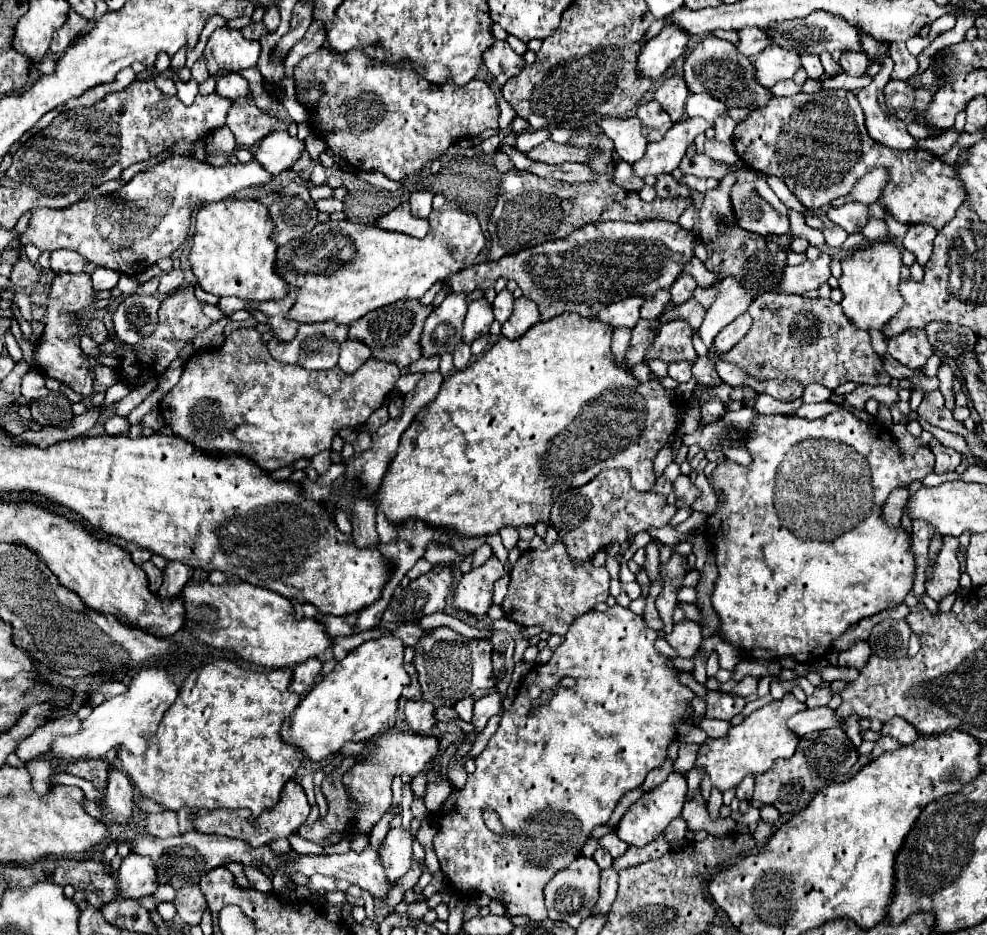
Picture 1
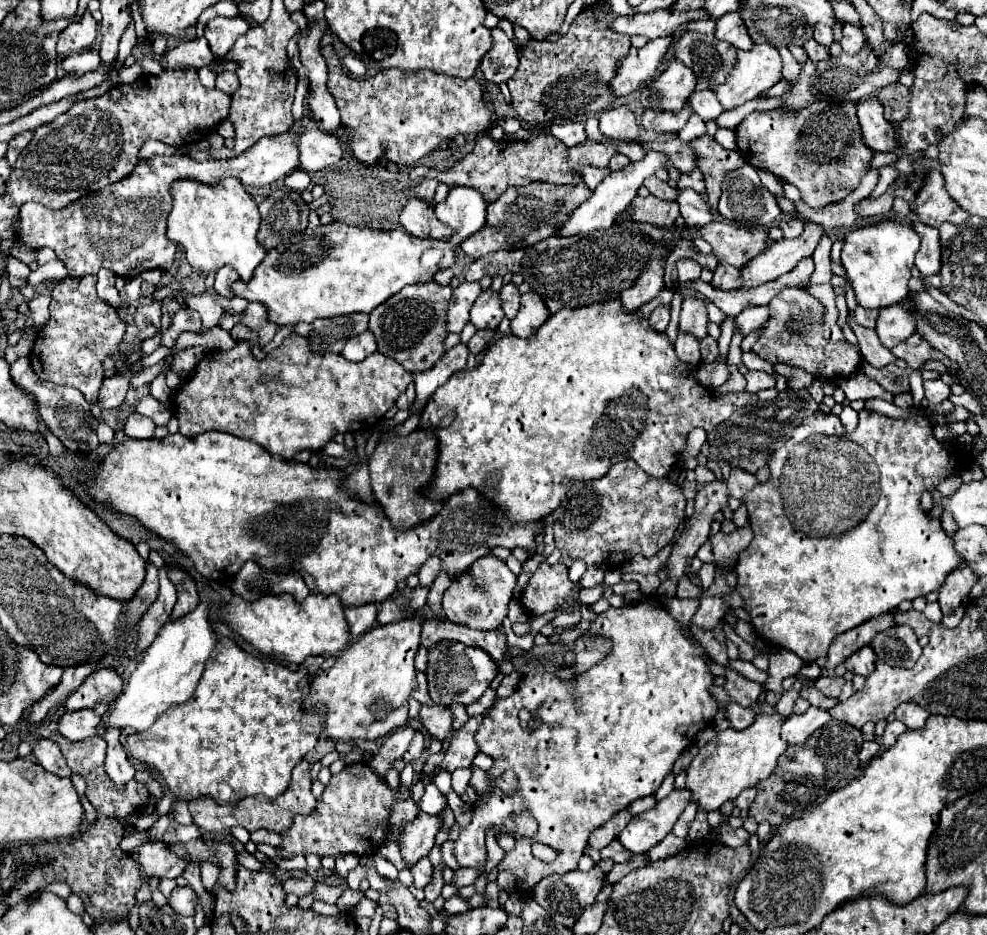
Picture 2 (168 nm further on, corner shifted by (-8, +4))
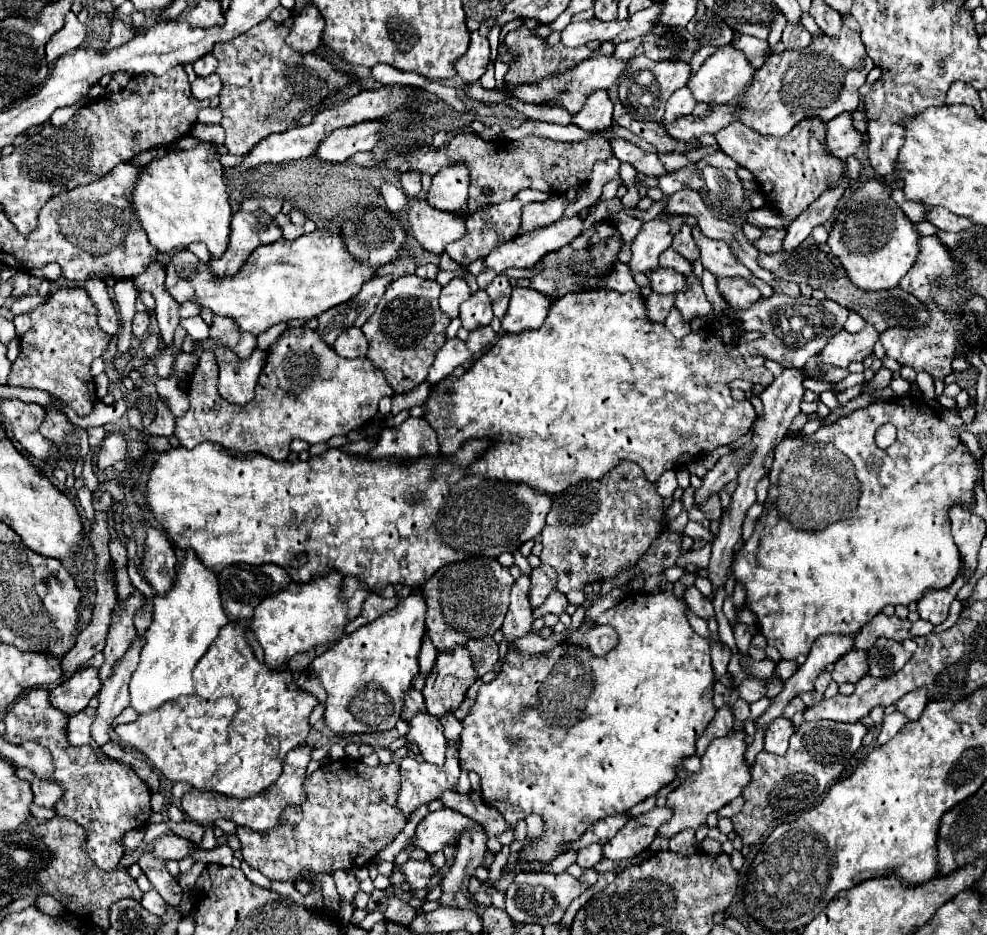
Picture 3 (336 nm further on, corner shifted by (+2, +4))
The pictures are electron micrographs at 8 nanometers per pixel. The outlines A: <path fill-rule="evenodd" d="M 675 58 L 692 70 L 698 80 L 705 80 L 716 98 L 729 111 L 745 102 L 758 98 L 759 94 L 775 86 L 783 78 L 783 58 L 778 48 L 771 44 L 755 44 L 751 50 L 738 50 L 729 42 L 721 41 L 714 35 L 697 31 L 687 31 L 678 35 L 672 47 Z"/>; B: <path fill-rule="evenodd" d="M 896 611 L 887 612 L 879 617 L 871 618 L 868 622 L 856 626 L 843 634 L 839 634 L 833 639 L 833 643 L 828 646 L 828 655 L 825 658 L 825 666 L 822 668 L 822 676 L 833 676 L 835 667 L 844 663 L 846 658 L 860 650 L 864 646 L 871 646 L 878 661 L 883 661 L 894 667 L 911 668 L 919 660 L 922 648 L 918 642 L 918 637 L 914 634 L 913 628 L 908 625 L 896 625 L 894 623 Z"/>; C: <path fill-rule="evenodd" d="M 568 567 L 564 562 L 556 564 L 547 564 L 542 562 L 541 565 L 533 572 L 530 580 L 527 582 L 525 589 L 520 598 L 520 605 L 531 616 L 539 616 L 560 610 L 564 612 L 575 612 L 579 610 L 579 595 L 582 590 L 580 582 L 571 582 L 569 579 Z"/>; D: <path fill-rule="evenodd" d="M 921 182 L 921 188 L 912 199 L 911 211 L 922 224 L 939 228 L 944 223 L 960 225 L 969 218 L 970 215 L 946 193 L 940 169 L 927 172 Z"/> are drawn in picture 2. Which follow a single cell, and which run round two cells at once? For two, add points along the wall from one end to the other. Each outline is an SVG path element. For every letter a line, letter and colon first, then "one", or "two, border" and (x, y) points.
A: two, border (738, 50), (725, 81), (712, 89)
B: two, border (895, 624), (881, 630), (870, 641), (870, 645)
C: one
D: one

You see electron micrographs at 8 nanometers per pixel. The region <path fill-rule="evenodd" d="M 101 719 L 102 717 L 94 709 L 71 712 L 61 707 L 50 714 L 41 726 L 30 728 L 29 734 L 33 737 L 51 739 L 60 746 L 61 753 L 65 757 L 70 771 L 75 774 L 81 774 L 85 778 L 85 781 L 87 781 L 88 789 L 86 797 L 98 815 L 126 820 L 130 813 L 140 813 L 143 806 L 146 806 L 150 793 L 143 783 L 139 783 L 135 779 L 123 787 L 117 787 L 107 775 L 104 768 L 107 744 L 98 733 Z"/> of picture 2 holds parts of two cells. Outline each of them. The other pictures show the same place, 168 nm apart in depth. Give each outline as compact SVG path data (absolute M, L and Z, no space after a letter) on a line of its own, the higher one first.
M64 707L58 708L57 711L50 714L39 727L32 727L29 730L29 734L33 737L42 737L42 739L51 739L58 746L60 746L61 753L69 765L70 771L75 774L81 774L82 777L87 781L87 792L86 797L89 799L90 804L96 810L98 815L105 815L110 817L115 817L118 819L126 820L128 815L132 812L140 813L143 806L149 799L149 791L143 783L137 782L135 779L128 782L123 787L117 787L113 780L109 778L107 772L104 768L104 763L106 760L106 748L107 744L100 736L93 735L82 741L72 742L64 738L62 734L58 732L58 720L61 715L64 714Z
M94 709L64 711L58 720L58 732L72 742L82 741L98 735L101 719Z

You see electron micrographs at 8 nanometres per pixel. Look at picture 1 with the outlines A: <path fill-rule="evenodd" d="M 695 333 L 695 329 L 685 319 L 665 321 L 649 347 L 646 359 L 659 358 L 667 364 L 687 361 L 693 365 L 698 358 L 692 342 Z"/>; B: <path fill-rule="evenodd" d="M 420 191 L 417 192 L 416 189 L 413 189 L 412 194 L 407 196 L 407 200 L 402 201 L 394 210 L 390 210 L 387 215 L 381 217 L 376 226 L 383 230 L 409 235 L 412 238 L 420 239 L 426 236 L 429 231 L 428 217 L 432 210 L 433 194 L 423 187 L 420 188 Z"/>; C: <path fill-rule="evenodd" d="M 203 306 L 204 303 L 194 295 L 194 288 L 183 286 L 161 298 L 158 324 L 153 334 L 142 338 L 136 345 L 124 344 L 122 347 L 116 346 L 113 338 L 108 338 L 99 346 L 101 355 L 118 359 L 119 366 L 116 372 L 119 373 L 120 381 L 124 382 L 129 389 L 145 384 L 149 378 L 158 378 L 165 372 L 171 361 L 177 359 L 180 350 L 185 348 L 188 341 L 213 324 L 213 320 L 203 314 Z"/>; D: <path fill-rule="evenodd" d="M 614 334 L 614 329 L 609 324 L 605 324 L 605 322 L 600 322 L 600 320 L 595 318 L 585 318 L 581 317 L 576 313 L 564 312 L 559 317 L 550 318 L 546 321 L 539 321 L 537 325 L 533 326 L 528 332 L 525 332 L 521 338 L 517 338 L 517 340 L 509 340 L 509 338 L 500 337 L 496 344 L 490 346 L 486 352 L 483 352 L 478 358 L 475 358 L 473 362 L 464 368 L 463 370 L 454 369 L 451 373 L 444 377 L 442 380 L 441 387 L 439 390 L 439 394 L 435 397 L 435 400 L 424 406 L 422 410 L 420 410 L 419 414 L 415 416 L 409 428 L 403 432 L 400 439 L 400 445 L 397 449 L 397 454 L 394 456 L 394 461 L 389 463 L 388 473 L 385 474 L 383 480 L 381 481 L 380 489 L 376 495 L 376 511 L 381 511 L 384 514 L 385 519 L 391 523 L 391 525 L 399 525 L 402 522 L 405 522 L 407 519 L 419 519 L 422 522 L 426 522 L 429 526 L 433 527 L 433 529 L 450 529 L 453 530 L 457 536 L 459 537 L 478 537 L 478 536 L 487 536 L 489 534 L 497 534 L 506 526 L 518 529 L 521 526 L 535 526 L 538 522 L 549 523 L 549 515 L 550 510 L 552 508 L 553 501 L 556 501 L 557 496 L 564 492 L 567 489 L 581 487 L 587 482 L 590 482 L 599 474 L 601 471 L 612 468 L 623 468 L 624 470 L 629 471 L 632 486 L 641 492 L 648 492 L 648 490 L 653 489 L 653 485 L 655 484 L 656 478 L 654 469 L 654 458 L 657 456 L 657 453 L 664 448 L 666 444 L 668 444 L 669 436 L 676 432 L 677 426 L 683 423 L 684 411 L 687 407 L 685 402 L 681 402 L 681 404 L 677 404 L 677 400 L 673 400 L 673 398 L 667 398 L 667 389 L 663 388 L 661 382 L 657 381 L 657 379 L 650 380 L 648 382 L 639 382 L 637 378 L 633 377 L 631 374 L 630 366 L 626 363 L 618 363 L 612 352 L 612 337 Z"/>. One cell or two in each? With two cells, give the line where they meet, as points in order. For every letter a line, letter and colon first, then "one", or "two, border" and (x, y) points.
A: one
B: two, border (407, 200), (410, 211), (413, 214), (427, 219)
C: one
D: one

